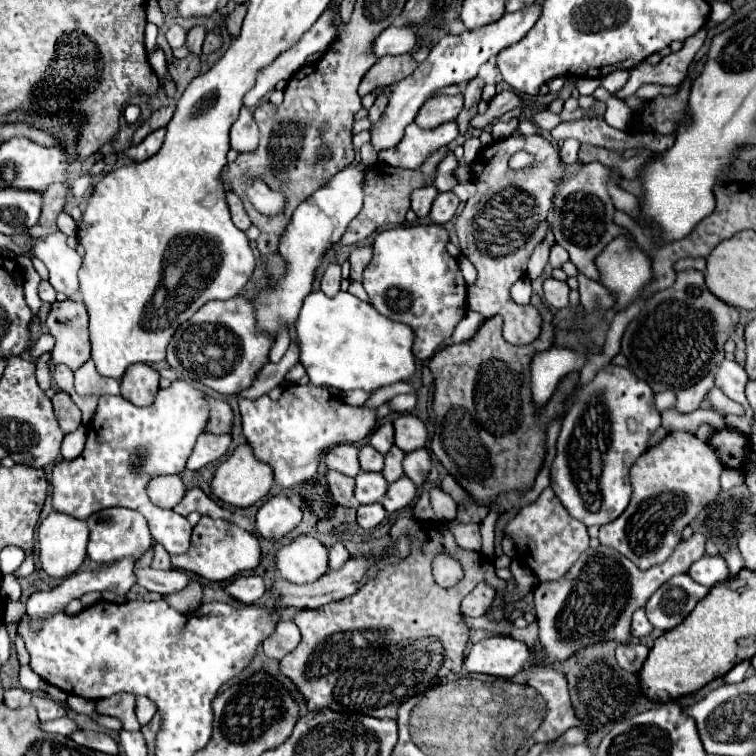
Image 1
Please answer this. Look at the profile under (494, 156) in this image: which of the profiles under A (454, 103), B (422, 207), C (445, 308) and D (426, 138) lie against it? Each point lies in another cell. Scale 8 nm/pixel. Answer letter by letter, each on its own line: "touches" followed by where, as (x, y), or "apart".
A: apart
B: apart
C: touches (466, 298)
D: apart

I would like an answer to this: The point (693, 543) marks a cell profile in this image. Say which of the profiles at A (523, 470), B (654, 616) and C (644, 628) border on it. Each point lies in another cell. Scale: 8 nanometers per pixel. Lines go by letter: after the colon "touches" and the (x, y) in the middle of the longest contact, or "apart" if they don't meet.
A: apart
B: touches (663, 584)
C: touches (631, 619)

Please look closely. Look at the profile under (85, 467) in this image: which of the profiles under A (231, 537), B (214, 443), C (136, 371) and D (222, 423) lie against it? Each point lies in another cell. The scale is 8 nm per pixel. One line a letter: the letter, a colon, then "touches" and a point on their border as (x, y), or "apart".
A: touches (189, 544)
B: touches (193, 449)
C: touches (138, 405)
D: touches (208, 412)

